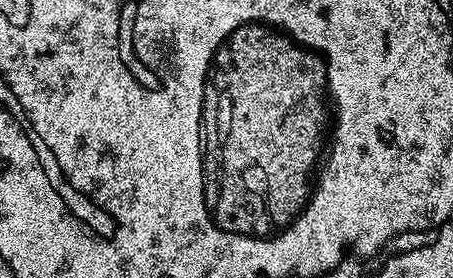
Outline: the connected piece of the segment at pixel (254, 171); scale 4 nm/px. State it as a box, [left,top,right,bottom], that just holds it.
[194,16,344,243]

